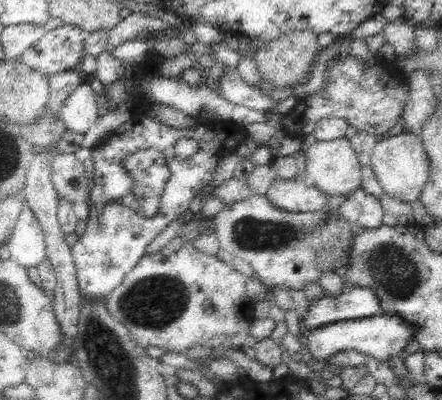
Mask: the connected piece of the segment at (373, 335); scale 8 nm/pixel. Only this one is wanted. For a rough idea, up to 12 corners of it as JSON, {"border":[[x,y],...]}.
{"border":[[378,313],[310,331],[312,358],[401,355],[415,327]]}

